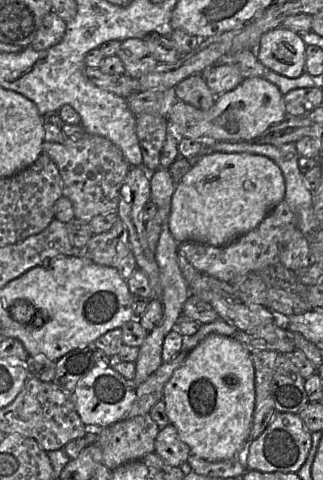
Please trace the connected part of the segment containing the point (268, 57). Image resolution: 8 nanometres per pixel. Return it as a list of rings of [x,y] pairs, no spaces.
[[[283,26],[266,32],[254,50],[269,70],[296,78],[305,71],[306,44],[299,34]]]

